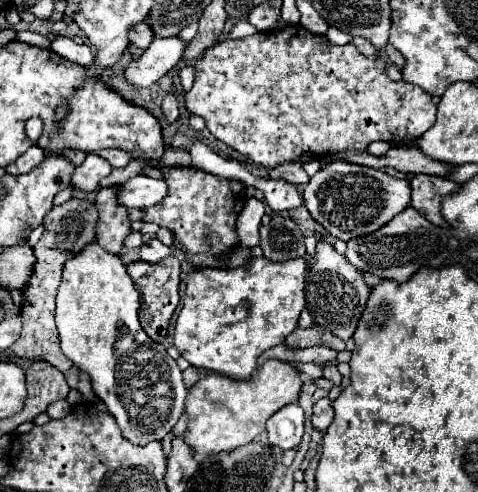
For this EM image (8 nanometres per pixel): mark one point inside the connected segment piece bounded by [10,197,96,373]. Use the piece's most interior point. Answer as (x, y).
(70, 227)

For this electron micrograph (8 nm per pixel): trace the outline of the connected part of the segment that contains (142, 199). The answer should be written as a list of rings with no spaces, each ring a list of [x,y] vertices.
[[[136,175],[136,177],[128,179],[126,183],[118,185],[116,199],[118,199],[118,205],[122,205],[122,207],[146,209],[146,207],[160,203],[166,197],[166,191],[168,191],[168,187],[162,179]]]

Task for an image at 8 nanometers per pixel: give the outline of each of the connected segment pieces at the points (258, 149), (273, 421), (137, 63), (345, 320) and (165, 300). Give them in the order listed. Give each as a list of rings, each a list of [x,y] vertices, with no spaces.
[[[286,25],[280,31],[274,31],[272,35],[266,33],[256,33],[252,37],[244,37],[244,39],[226,39],[216,43],[214,47],[210,47],[204,57],[200,57],[198,61],[194,61],[194,87],[186,93],[184,97],[184,105],[192,115],[200,115],[206,121],[208,131],[222,143],[226,143],[228,147],[232,147],[234,151],[246,155],[252,163],[264,165],[264,167],[276,167],[278,163],[284,161],[304,161],[304,157],[322,157],[324,153],[332,153],[332,151],[344,151],[344,149],[356,149],[356,151],[364,151],[372,141],[388,141],[388,143],[400,143],[400,141],[416,141],[422,133],[426,133],[434,121],[436,121],[436,105],[432,101],[432,97],[422,91],[420,87],[406,83],[406,81],[392,81],[386,75],[386,61],[382,57],[366,57],[362,55],[352,43],[346,45],[332,45],[326,37],[322,35],[312,35],[306,29],[300,29],[300,25]]]
[[[298,403],[284,405],[278,409],[266,423],[266,433],[270,445],[280,449],[294,449],[298,447],[302,433],[304,433],[304,411]]]
[[[178,37],[154,39],[140,59],[128,63],[128,67],[124,69],[124,79],[136,89],[150,87],[160,77],[164,77],[174,65],[178,65],[184,49],[186,43]]]
[[[324,239],[318,241],[316,247],[316,261],[312,263],[306,279],[306,309],[314,317],[318,325],[332,331],[336,337],[348,341],[356,327],[362,311],[366,307],[370,295],[370,287],[364,283],[364,277],[344,261],[344,255],[336,253],[336,249],[326,243]]]
[[[174,255],[164,257],[160,263],[144,263],[144,261],[134,261],[128,267],[130,279],[134,281],[134,287],[140,293],[140,323],[142,329],[150,339],[156,343],[162,343],[166,337],[166,329],[170,323],[170,317],[178,305],[178,285],[180,285],[180,263]]]

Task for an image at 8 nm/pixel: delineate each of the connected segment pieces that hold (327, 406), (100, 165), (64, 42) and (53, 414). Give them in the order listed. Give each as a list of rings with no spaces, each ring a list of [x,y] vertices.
[[[320,399],[314,405],[314,413],[312,413],[312,425],[314,425],[314,429],[326,431],[330,427],[332,419],[334,419],[334,409],[332,409],[330,399]]]
[[[90,153],[84,159],[84,163],[80,167],[76,167],[76,171],[72,173],[72,187],[82,193],[92,193],[98,189],[98,181],[102,177],[108,177],[110,171],[112,171],[112,167],[108,165],[108,161]]]
[[[60,35],[54,37],[52,51],[58,53],[60,57],[64,57],[64,59],[76,63],[76,65],[82,65],[82,67],[88,65],[92,61],[92,57],[94,57],[94,53],[92,53],[92,49],[88,45],[84,45],[84,43],[78,45],[72,39],[66,39],[66,37],[60,37]]]
[[[60,399],[60,401],[54,401],[52,405],[48,405],[46,413],[50,419],[60,419],[60,417],[66,417],[70,413],[70,405],[66,399]]]

